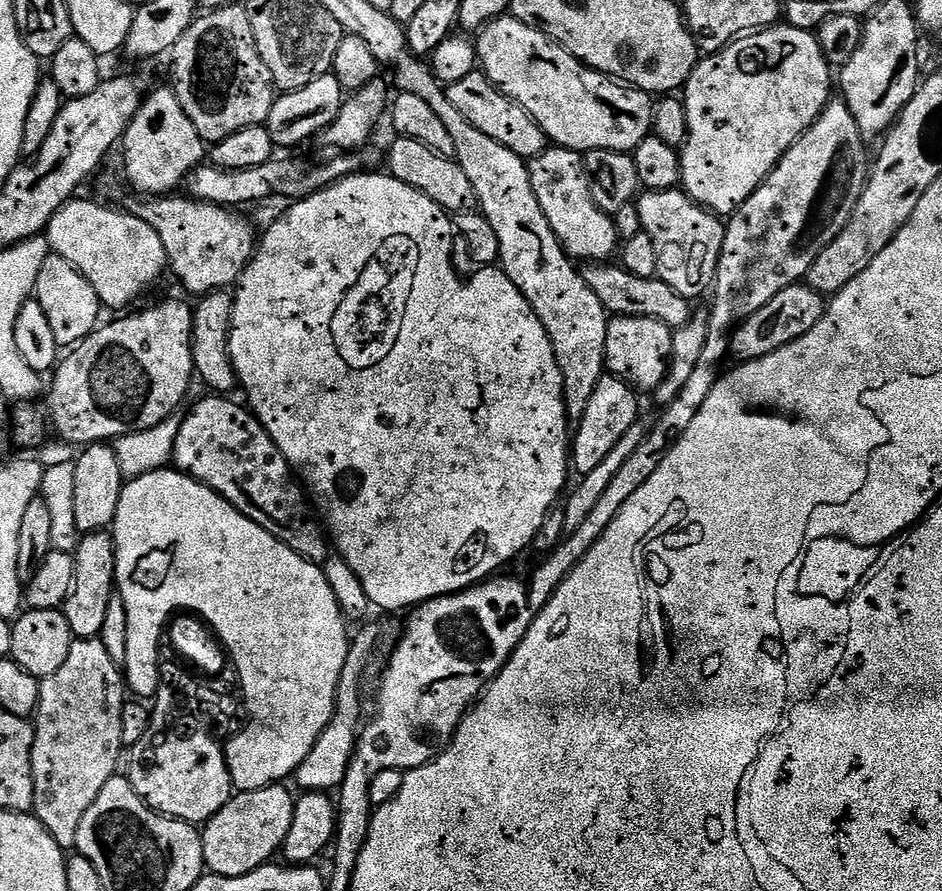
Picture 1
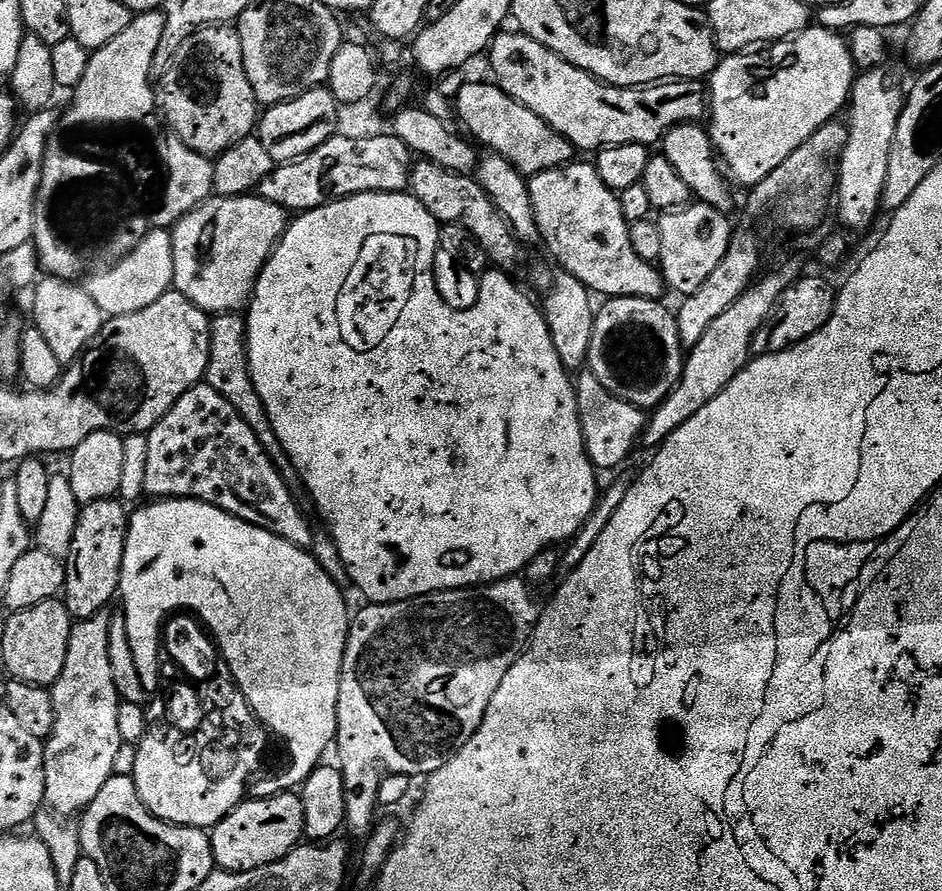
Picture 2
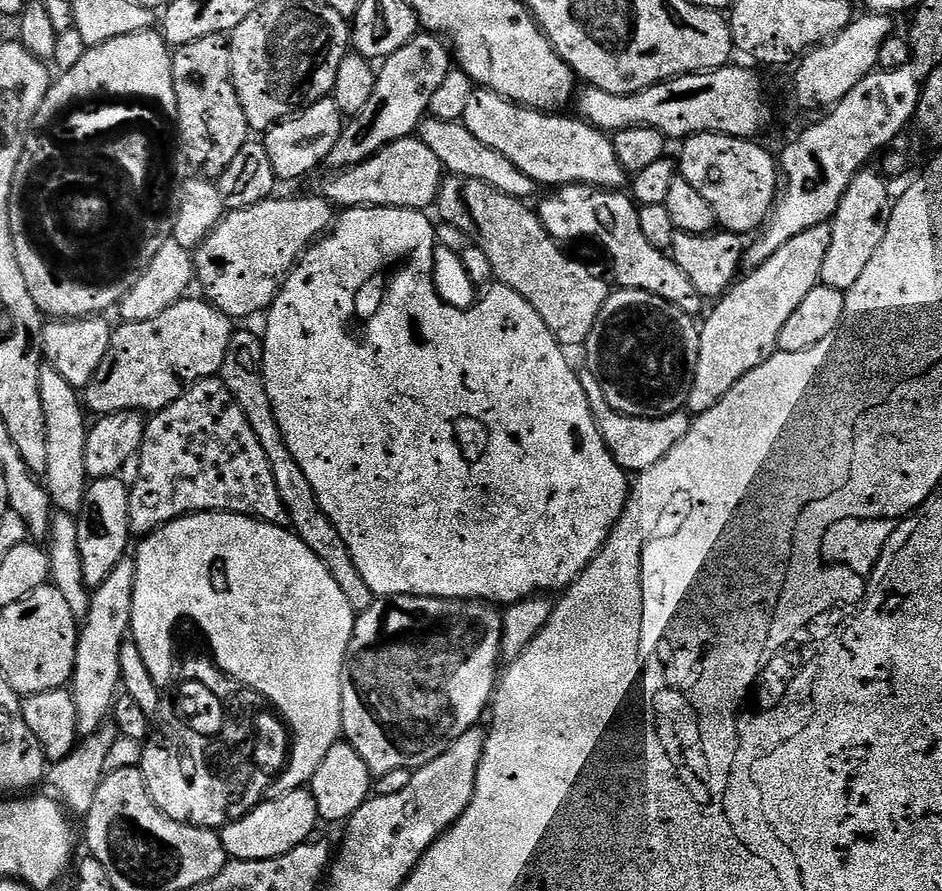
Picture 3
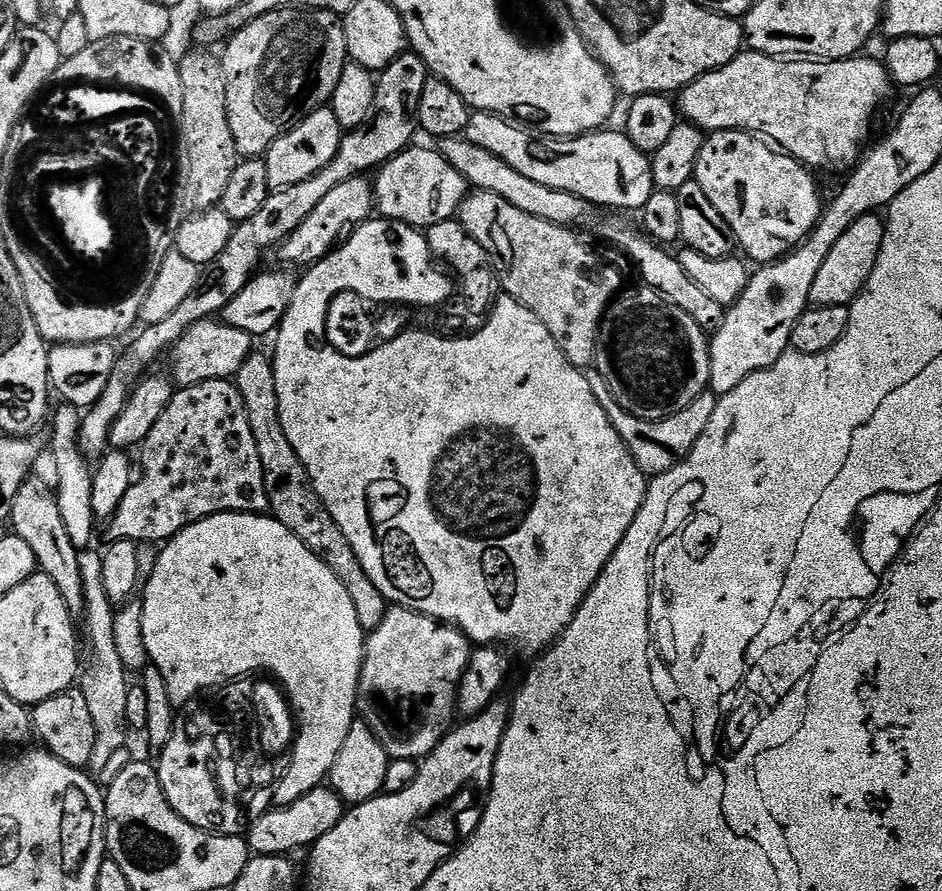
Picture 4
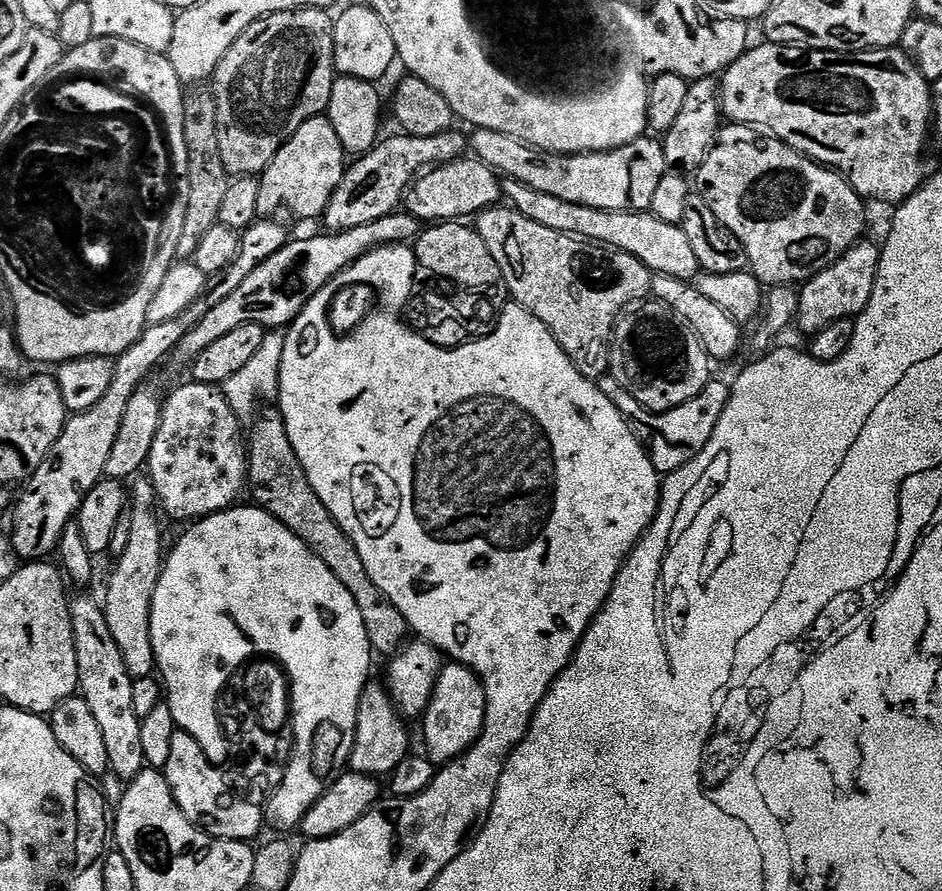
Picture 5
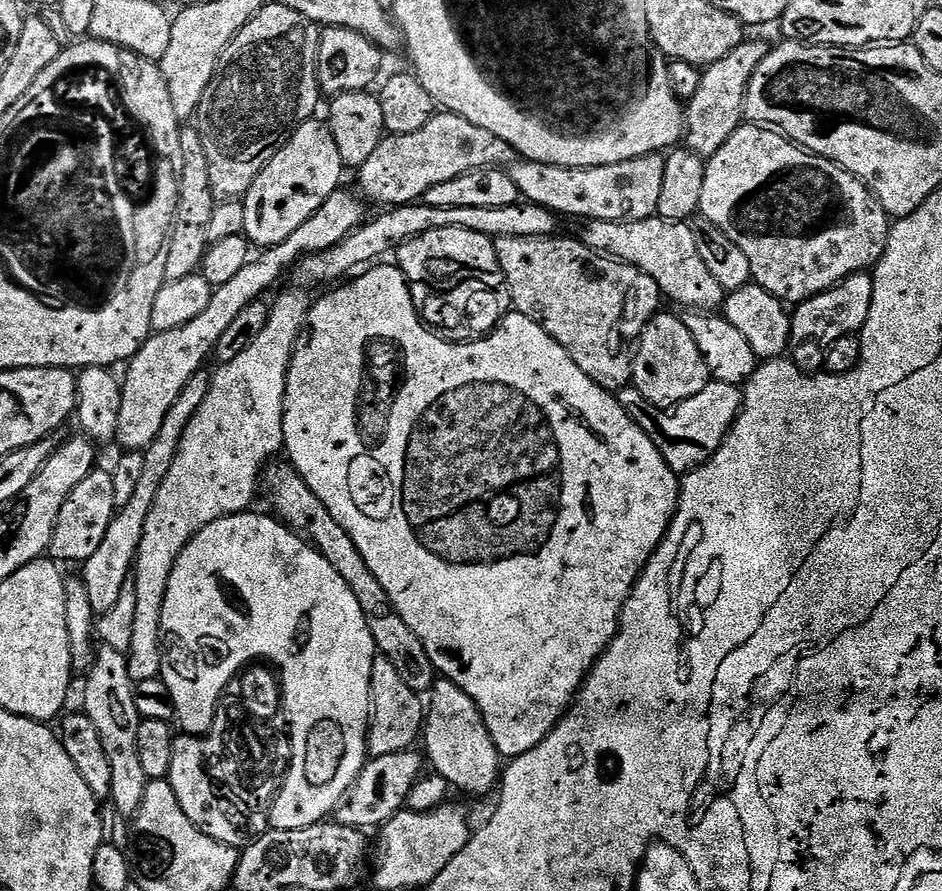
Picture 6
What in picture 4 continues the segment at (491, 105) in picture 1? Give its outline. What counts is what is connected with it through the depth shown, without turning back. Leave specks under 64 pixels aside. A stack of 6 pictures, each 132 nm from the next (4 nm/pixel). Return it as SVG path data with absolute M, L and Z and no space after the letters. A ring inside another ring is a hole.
M473 111L468 117L462 136L463 139L474 142L474 146L482 146L482 150L490 150L494 158L502 158L502 162L506 162L506 166L512 167L513 170L518 170L518 174L526 174L526 178L542 186L550 186L550 190L566 190L570 194L578 194L578 198L586 198L586 202L597 209L636 208L636 210L642 210L646 202L650 202L653 192L657 191L652 177L652 162L649 153L643 152L634 142L630 142L627 132L608 131L585 132L583 136L546 136L539 130L529 130L511 119L496 116L492 112Z

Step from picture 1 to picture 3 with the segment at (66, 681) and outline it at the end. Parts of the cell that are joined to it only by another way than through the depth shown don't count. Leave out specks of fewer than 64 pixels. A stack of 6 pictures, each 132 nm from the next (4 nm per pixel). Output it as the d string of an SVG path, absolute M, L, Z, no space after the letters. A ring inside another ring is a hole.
M135 559L120 560L118 566L114 566L114 570L106 578L106 582L102 582L102 586L98 586L92 592L90 610L79 625L70 691L74 698L74 706L78 710L81 737L93 736L99 728L105 727L107 720L104 719L107 716L109 719L113 715L118 689L122 684L120 655L132 627L135 581Z

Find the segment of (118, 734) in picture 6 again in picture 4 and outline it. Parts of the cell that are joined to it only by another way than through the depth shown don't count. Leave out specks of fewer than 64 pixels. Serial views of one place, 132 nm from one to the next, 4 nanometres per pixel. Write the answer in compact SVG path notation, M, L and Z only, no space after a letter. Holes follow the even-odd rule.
M29 478L18 490L12 503L10 517L11 531L18 538L23 538L34 550L37 569L58 586L58 594L62 594L62 602L66 602L69 612L80 614L84 611L84 587L82 586L82 568L80 566L81 549L70 542L70 533L66 530L66 522L62 522L62 510L58 510L56 493L53 485L44 480Z

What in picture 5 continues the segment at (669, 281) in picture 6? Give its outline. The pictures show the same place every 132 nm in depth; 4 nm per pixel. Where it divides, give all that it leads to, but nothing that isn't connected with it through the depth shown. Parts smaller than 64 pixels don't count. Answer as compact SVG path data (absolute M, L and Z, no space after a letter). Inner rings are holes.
M505 179L502 192L507 203L521 212L526 218L538 222L538 226L550 226L550 230L565 232L571 236L579 236L582 240L591 240L598 244L609 244L618 250L626 250L626 254L634 254L638 262L642 262L657 276L669 276L679 280L695 281L701 275L702 269L694 249L690 247L690 238L686 238L683 227L670 222L662 222L651 211L647 212L611 212L610 210L594 210L590 206L578 206L574 202L562 202L562 198L554 198L554 194L542 194L530 186L517 180Z

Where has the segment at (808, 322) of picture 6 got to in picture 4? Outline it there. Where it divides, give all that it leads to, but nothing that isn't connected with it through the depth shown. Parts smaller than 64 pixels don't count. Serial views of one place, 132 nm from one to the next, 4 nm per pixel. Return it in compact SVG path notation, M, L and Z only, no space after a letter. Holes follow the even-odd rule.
M872 213L864 215L846 230L838 242L834 242L830 254L826 254L826 262L818 269L814 277L814 286L810 286L810 301L822 307L842 307L851 305L852 301L863 292L870 274L874 274L874 266L878 262L878 254L882 250L884 237L883 219Z

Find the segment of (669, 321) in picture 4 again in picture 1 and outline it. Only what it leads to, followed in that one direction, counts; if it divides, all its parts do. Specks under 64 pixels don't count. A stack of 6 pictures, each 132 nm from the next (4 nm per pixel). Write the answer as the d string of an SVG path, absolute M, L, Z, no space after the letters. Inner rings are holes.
M618 316L608 321L604 367L613 376L625 380L633 390L655 393L668 374L673 329L654 318Z

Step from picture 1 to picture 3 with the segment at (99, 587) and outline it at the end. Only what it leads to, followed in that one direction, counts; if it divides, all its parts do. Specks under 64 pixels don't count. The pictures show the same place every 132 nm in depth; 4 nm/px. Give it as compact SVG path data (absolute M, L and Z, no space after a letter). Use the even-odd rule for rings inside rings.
M107 476L92 480L84 495L84 505L78 513L78 548L82 558L82 578L89 590L106 582L114 566L125 559L128 536L133 535L130 526L130 488L119 476Z

